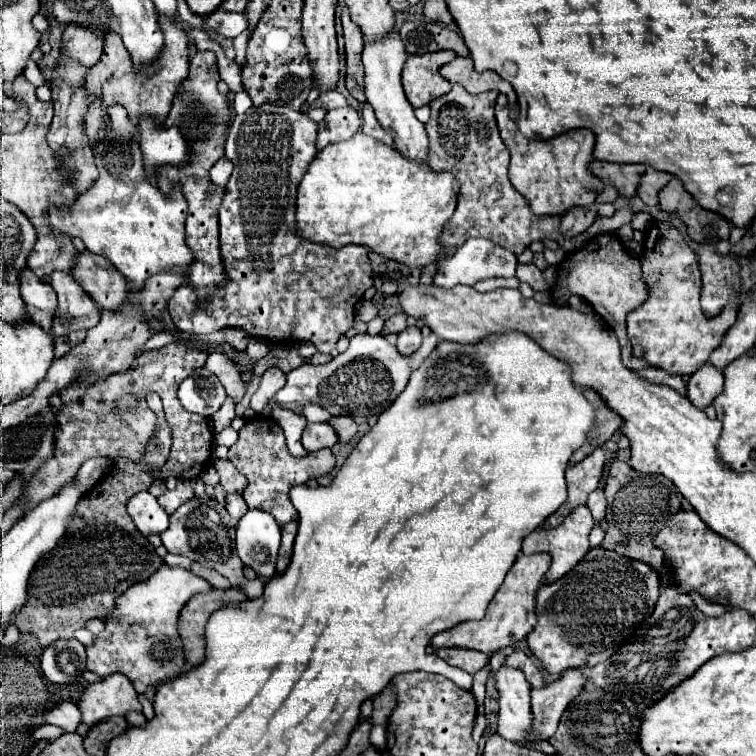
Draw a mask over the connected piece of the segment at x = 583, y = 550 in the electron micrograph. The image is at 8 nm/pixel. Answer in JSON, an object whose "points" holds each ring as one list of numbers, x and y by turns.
{"points":[[577,506,577,508,563,520,561,526,557,526,557,528,549,528,549,530,545,530,545,528,537,528,537,530,533,530,533,532,523,540,523,554,549,552,551,558,553,558,551,568,547,570,547,574,545,574,545,582,543,582,543,584,549,584,549,582,561,578,565,572,569,572,569,570,571,570,571,568,573,568,573,566,587,554,587,550,591,548,587,538,589,538,589,532,591,532,593,524,595,524,595,520,593,520,589,508,587,508,587,506]]}

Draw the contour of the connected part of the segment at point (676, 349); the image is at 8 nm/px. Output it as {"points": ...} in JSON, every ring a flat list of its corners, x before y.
{"points":[[655,222,649,228,643,242,641,270,649,298,627,316,627,334,633,344,633,354,669,374,693,374,709,360,709,354,719,346,723,334,737,320,737,306,731,302,713,318,707,318,701,312,701,276,697,260,691,256,691,246,681,230,671,222]]}

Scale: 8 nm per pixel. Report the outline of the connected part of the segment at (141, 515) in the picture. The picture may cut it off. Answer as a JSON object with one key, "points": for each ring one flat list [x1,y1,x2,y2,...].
{"points":[[139,492,137,496,133,496,127,502,127,512,145,538,161,534,169,528,169,514,157,504,157,498,153,498,149,492]]}

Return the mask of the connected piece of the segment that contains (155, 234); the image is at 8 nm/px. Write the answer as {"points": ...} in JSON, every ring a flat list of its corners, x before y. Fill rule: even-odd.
{"points":[[109,108,111,132,97,140,95,166,99,168,97,182,69,208,49,208,51,226,67,236,83,240,89,252,105,256,135,288,143,288,145,282,157,272,173,272,185,276,193,262,193,252,185,244,185,196,181,190,173,190,171,196,151,186,143,172,139,152,139,132,129,122,125,108]]}

